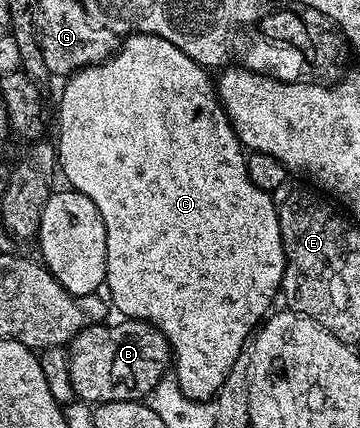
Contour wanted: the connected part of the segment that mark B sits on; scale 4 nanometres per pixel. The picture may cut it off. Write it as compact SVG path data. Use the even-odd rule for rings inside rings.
M134 320L120 323L120 326L86 325L69 343L69 378L78 401L98 404L146 399L172 369L171 345L156 326Z

